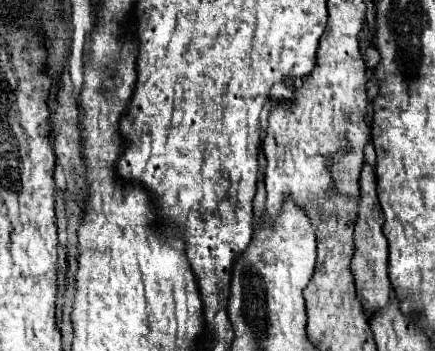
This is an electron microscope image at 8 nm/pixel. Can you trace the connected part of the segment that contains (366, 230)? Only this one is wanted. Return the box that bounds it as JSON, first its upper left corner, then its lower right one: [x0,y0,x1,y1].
[352,163,392,317]

